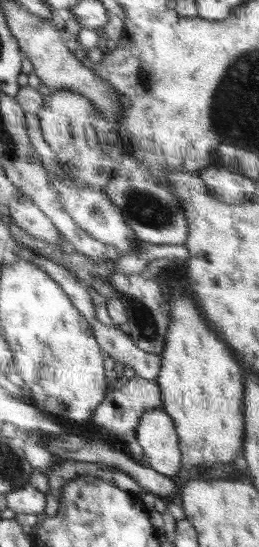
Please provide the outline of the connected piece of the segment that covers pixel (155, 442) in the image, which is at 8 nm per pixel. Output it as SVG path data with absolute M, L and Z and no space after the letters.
M164 409L145 411L134 433L152 470L174 478L183 472L178 434Z

